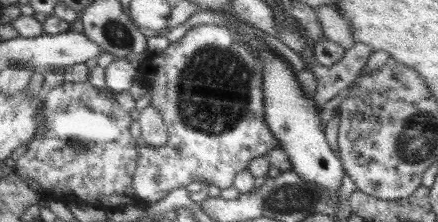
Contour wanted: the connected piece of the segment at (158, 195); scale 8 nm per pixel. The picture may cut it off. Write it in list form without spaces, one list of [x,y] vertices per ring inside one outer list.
[[[199,25],[197,27],[190,28],[179,41],[176,43],[171,43],[161,55],[153,54],[147,55],[141,60],[140,63],[140,75],[143,82],[146,84],[149,95],[151,95],[150,106],[156,109],[163,118],[163,123],[167,133],[169,134],[169,139],[163,147],[138,147],[139,155],[137,157],[136,168],[132,179],[132,189],[133,193],[141,199],[144,204],[151,204],[153,202],[163,199],[168,193],[171,193],[173,189],[178,187],[186,187],[193,181],[198,181],[202,183],[204,187],[209,187],[215,185],[219,189],[227,189],[231,187],[235,176],[241,173],[243,170],[247,170],[247,166],[251,161],[266,156],[267,153],[271,153],[271,149],[279,149],[279,142],[271,133],[271,130],[267,127],[265,122],[264,113],[264,95],[263,92],[263,64],[260,61],[259,54],[255,50],[251,50],[243,40],[237,38],[236,31],[233,31],[229,27],[217,27],[217,25]]]

